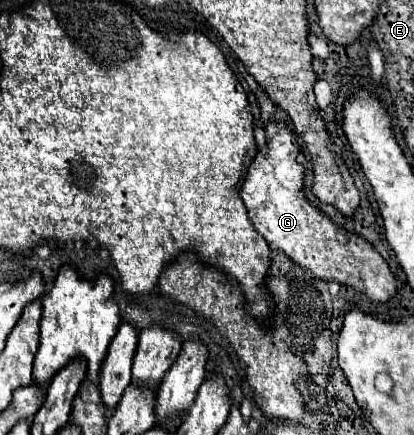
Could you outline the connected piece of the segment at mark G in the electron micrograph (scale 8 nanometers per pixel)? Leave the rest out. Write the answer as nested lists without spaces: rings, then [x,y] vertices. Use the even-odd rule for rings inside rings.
[[[268,123],[266,145],[248,167],[240,197],[248,209],[248,217],[270,247],[282,249],[292,261],[308,269],[320,279],[336,279],[358,289],[372,301],[384,303],[396,293],[396,279],[384,257],[356,233],[346,233],[326,213],[314,207],[304,195],[304,165],[298,163],[300,143],[284,123]]]

